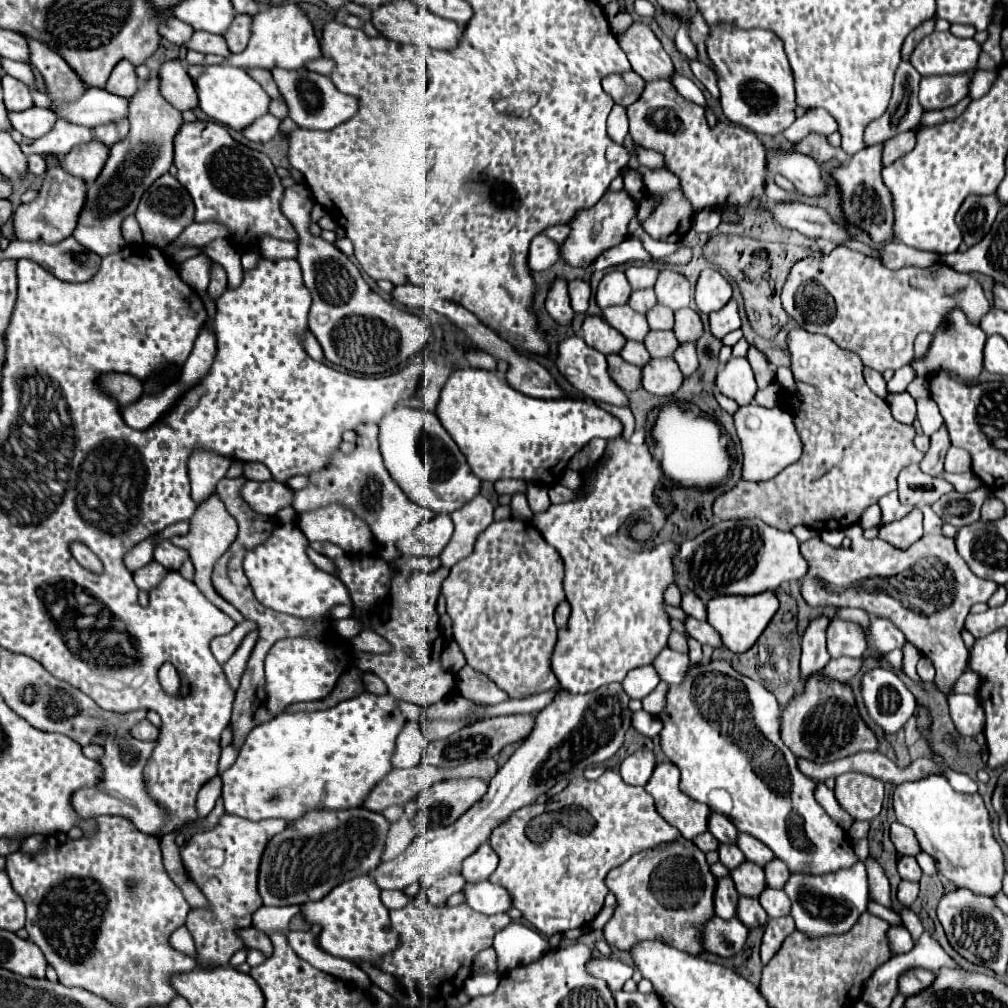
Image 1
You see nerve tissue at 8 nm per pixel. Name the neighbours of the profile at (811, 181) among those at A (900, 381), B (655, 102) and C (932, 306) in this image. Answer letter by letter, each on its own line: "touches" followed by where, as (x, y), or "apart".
A: apart
B: touches (765, 163)
C: apart

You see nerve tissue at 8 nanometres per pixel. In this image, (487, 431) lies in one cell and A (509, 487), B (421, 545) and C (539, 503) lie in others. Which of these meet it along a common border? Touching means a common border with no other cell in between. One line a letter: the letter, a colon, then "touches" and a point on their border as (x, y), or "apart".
A: touches (512, 478)
B: touches (458, 447)
C: touches (538, 482)

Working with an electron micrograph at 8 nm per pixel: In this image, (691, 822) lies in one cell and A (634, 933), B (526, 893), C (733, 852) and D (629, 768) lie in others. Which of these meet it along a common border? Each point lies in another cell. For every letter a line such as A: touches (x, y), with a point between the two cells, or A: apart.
A: touches (685, 838)
B: touches (658, 811)
C: apart
D: touches (652, 775)

